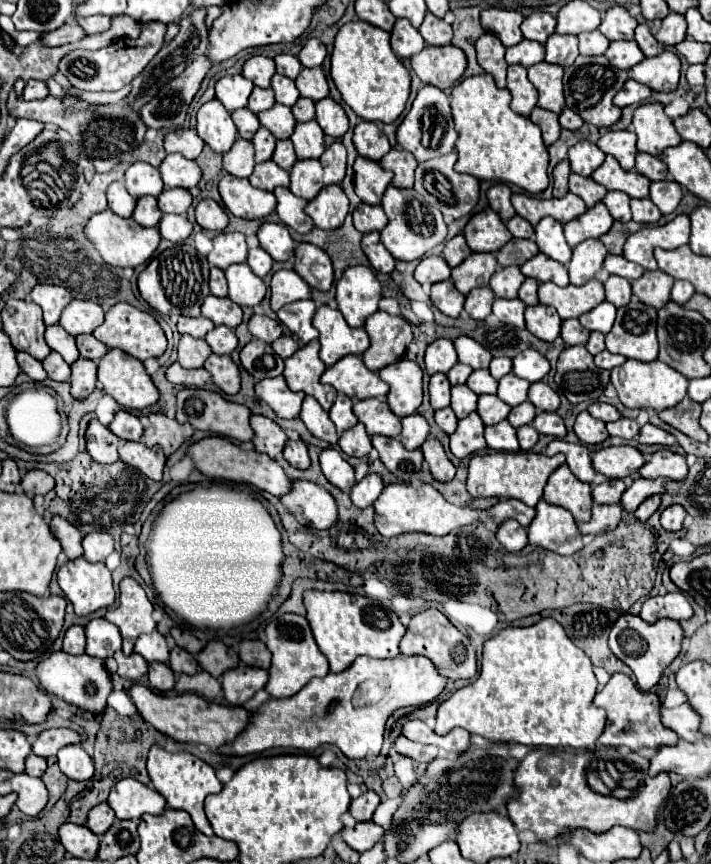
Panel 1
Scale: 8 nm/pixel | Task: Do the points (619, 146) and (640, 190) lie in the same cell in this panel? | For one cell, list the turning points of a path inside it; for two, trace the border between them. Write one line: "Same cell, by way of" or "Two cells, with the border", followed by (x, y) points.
Two cells, with the border (607, 154), (613, 155), (618, 160), (618, 163), (620, 163), (620, 165), (622, 166), (622, 169), (625, 169), (626, 171), (635, 170)

